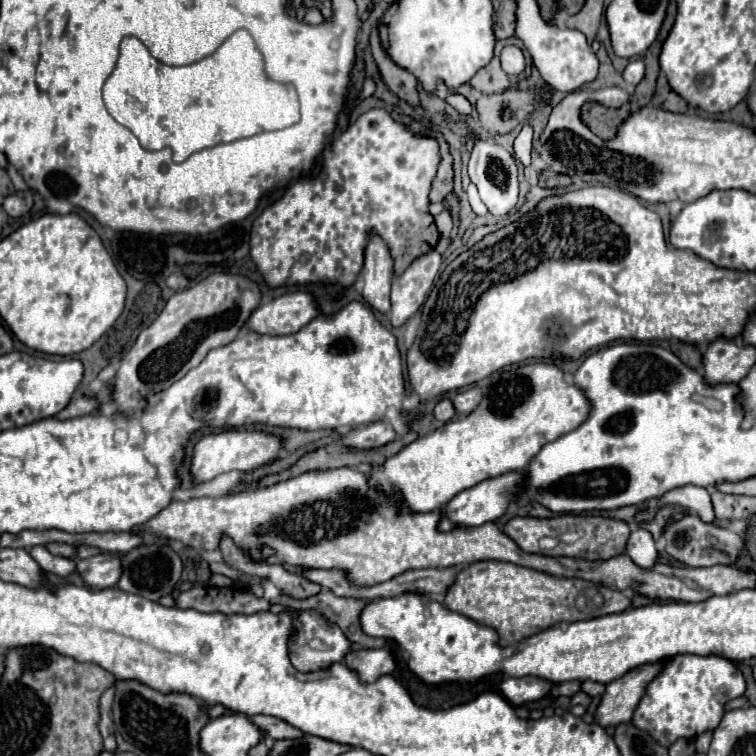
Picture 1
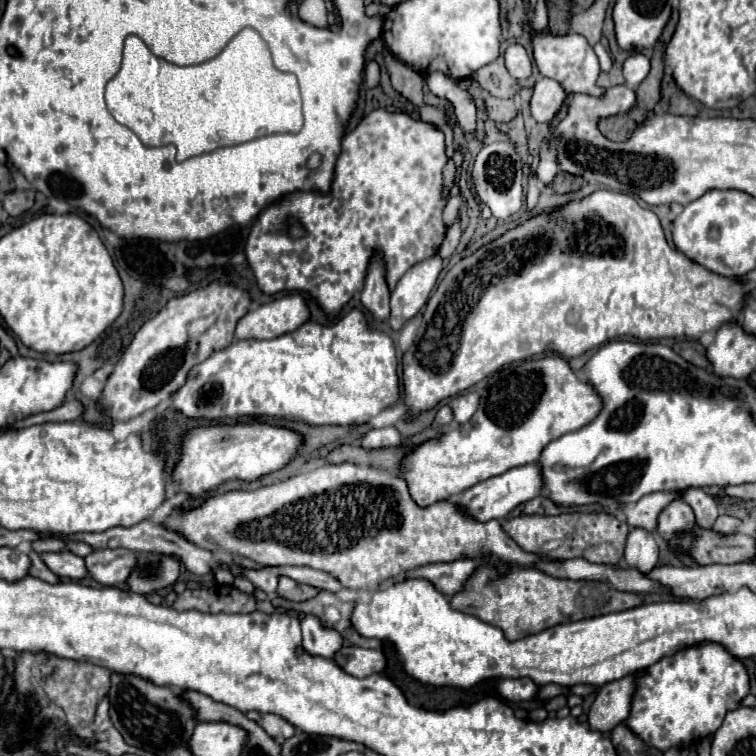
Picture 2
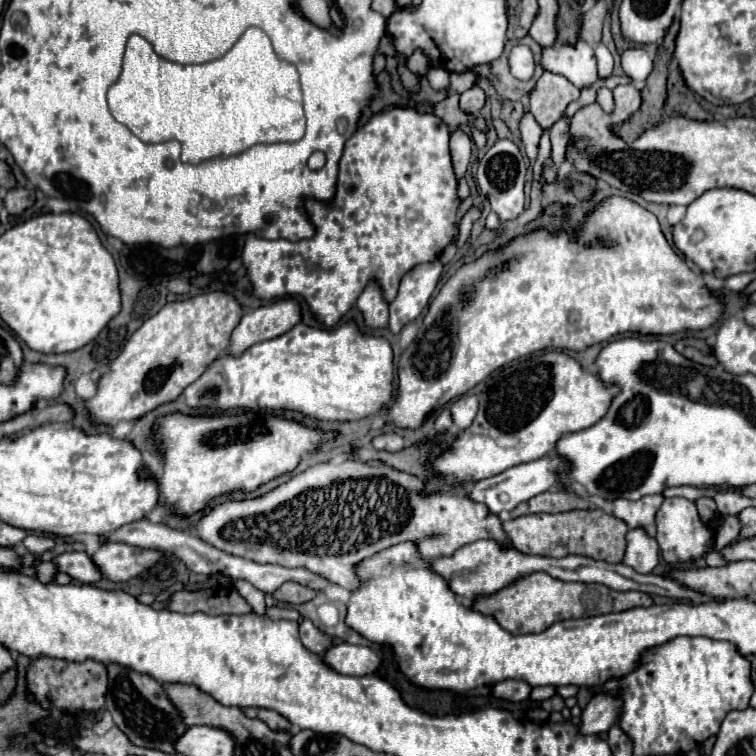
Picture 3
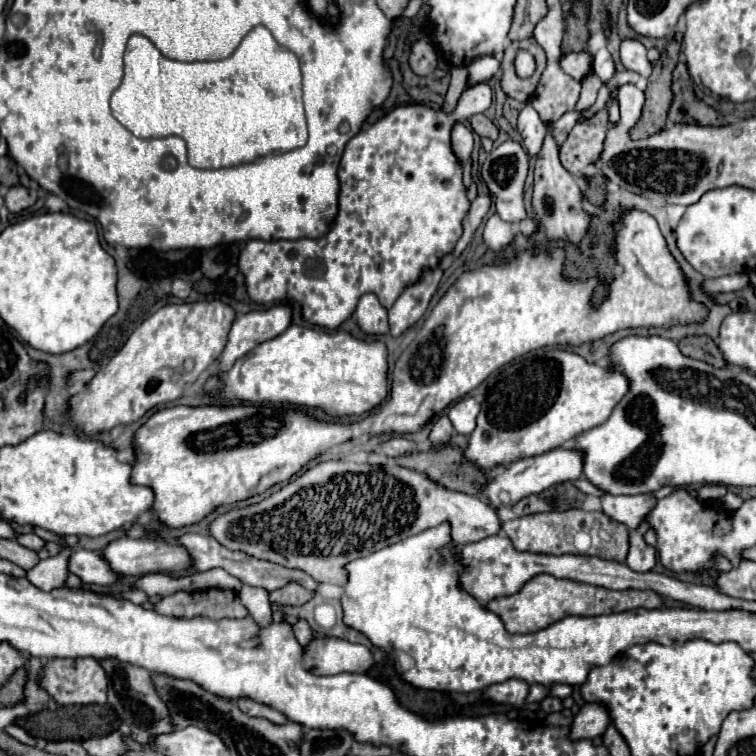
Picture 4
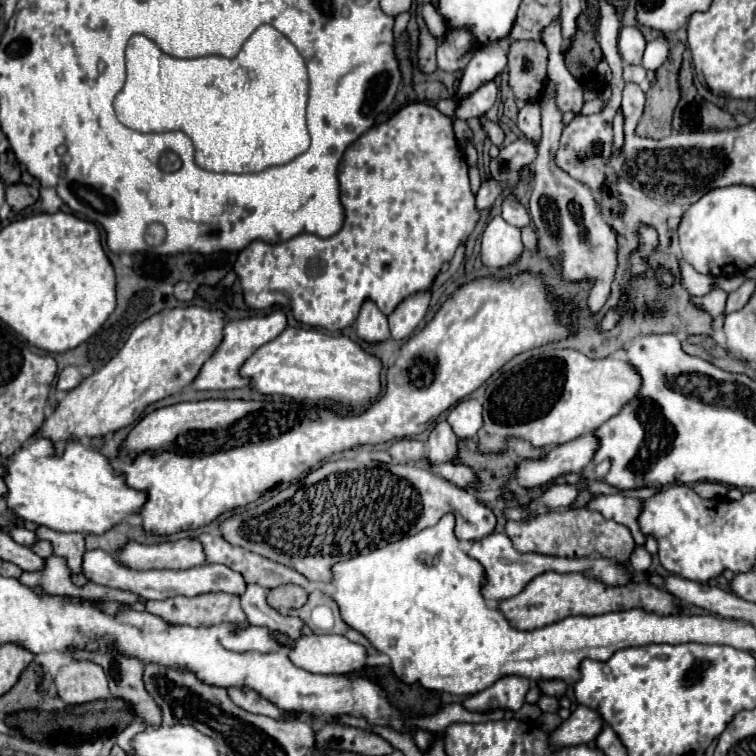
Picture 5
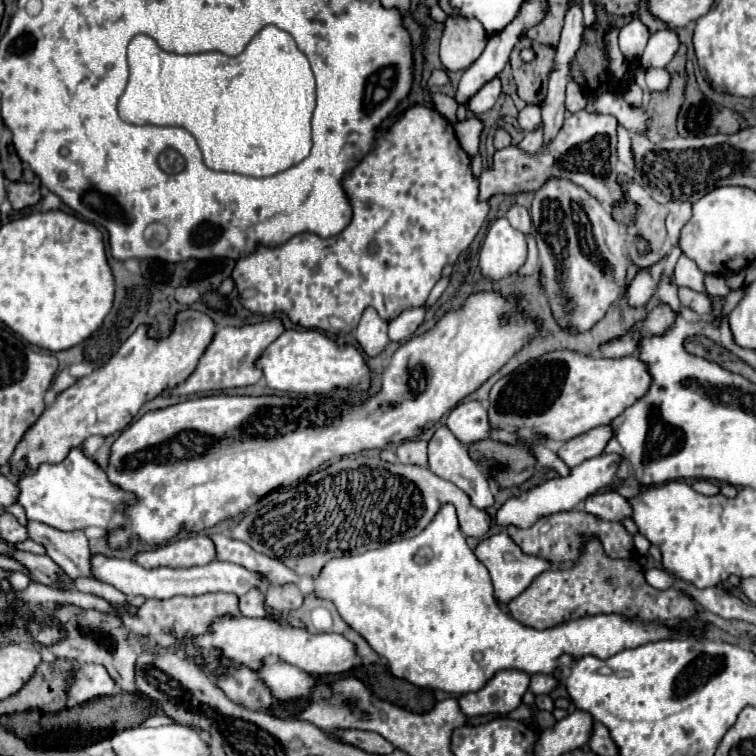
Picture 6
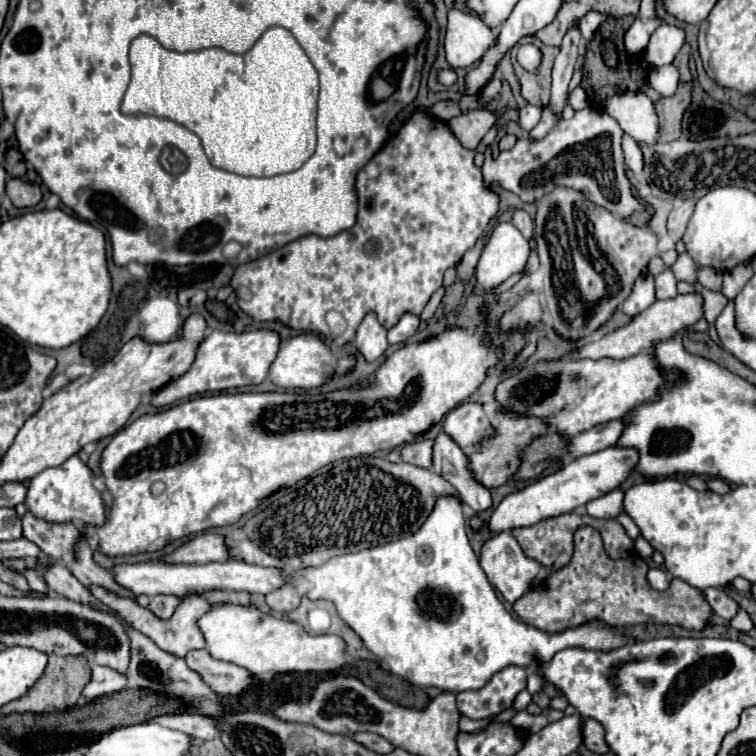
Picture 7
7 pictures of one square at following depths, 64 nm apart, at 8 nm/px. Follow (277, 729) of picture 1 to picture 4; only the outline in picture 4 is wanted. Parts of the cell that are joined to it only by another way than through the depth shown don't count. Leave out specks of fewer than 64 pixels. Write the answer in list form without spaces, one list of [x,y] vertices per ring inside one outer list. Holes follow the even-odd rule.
[[[240,698],[240,700],[236,700],[236,704],[248,716],[260,716],[260,718],[266,718],[266,720],[270,720],[274,724],[286,724],[288,722],[288,718],[282,712],[278,712],[278,710],[266,706],[266,704],[260,704],[260,702],[252,700],[252,698]]]

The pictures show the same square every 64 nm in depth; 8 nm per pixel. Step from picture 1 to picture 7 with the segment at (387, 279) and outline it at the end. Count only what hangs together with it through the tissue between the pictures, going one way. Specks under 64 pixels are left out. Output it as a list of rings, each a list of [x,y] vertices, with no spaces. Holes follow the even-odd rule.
[[[370,312],[364,316],[362,324],[358,326],[354,344],[366,362],[374,362],[384,354],[384,350],[388,348],[386,328],[376,320],[376,314]]]

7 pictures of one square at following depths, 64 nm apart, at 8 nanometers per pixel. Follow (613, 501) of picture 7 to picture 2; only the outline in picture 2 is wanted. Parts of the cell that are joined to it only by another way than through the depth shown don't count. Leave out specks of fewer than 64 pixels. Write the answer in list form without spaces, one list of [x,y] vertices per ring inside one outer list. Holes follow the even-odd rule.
[[[656,492],[640,498],[634,504],[620,504],[620,512],[626,516],[626,522],[634,528],[644,528],[648,532],[656,530],[656,518],[662,512],[662,508],[678,498],[676,492]]]

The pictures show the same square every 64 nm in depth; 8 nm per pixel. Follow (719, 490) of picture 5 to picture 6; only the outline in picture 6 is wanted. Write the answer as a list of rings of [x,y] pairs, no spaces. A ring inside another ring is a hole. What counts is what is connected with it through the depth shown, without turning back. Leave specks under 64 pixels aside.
[[[694,480],[692,482],[692,488],[696,490],[696,492],[700,492],[700,494],[716,494],[718,492],[718,484],[714,484],[714,482],[710,482],[710,480]]]

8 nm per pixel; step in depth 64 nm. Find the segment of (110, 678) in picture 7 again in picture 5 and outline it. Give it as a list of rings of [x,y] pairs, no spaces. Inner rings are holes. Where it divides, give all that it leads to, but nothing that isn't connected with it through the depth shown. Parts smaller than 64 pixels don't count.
[[[72,660],[58,672],[56,688],[60,700],[64,700],[66,704],[84,704],[110,698],[108,678],[104,670],[94,662]]]

